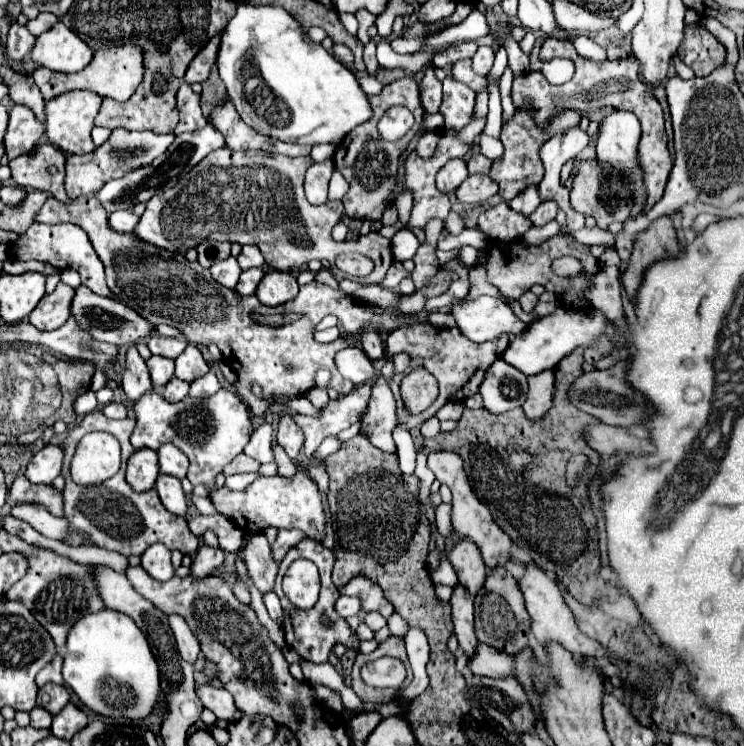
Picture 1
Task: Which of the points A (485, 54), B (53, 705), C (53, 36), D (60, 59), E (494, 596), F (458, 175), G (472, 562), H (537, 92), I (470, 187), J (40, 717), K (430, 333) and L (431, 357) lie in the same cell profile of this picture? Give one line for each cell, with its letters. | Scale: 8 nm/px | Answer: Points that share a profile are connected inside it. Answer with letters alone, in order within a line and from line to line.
A
B
C D
E
F
G
H
I
J
K L

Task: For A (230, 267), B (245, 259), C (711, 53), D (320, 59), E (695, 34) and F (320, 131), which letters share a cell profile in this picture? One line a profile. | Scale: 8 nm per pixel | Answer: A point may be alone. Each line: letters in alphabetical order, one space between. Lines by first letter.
A
B
C E
D F

